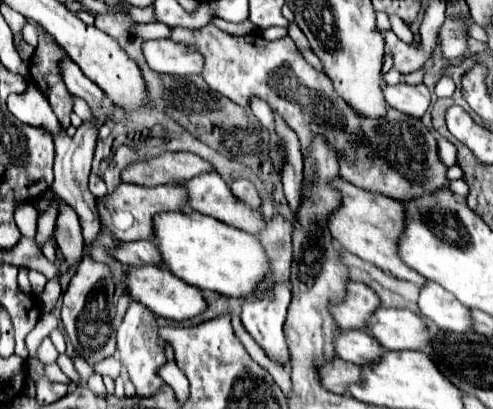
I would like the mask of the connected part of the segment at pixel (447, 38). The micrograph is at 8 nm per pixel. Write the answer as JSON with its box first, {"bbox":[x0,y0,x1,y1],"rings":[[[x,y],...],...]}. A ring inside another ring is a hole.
{"bbox":[439,19,467,59],"rings":[[[447,19],[443,23],[443,27],[441,27],[439,43],[443,47],[443,57],[445,59],[461,57],[467,51],[467,31],[465,31],[465,23]]]}

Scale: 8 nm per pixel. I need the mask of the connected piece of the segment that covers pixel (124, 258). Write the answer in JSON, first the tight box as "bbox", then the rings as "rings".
{"bbox":[113,241,161,265],"rings":[[[129,241],[113,249],[113,257],[123,265],[161,265],[157,261],[157,245],[153,241]]]}

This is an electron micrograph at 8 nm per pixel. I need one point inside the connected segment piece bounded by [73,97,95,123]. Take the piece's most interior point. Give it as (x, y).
(80, 107)

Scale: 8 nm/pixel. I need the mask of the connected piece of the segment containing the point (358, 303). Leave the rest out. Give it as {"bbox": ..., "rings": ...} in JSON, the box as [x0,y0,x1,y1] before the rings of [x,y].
{"bbox":[331,283,379,329],"rings":[[[347,283],[347,295],[343,303],[333,305],[331,315],[341,329],[365,329],[365,317],[379,307],[377,293],[365,283]]]}

